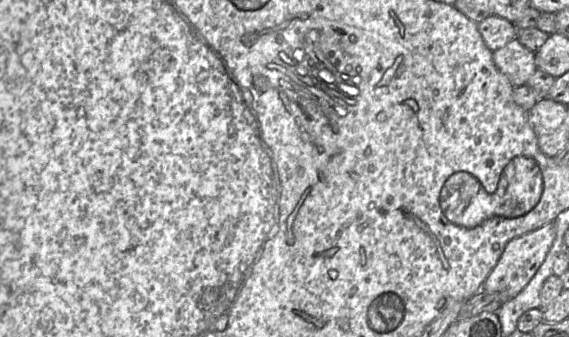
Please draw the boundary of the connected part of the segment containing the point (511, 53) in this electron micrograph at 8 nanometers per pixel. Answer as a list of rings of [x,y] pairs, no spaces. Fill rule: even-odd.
[[[517,38],[493,51],[493,60],[514,87],[525,85],[537,70],[535,52],[524,47]]]

